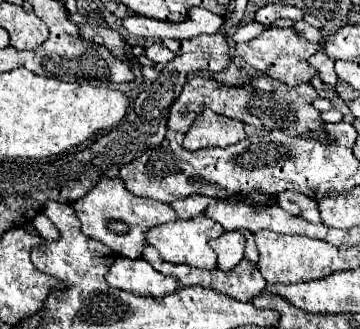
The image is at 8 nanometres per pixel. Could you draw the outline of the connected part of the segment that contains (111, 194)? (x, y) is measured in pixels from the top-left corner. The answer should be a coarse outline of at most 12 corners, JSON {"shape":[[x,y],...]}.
{"shape":[[102,177],[74,205],[84,235],[138,259],[176,213]]}

